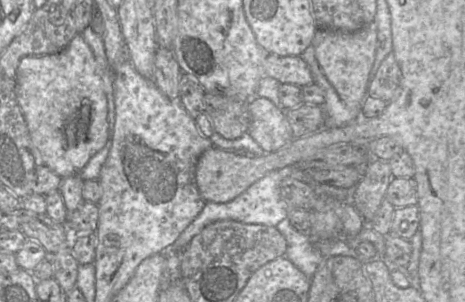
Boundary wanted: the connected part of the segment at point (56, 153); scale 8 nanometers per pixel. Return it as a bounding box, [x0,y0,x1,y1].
[17,34,108,178]

